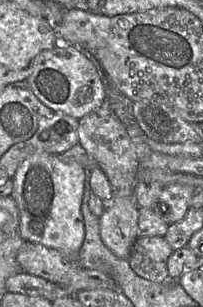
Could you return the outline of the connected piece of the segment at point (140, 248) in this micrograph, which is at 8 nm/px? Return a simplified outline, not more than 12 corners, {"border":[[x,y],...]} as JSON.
{"border":[[138,237],[132,270],[155,283],[169,279],[173,249],[164,237]]}

